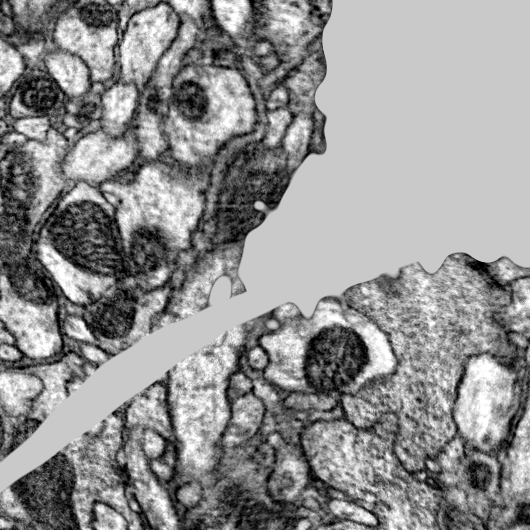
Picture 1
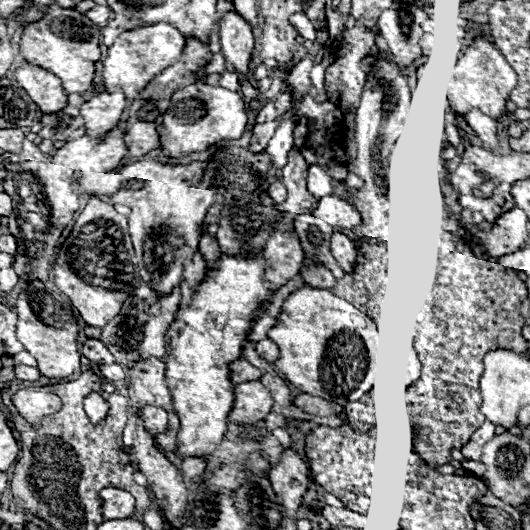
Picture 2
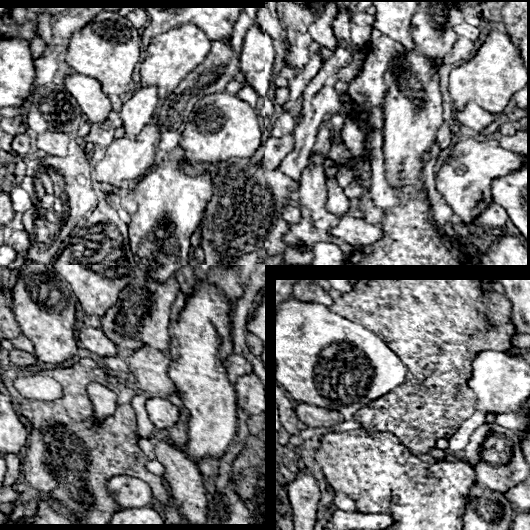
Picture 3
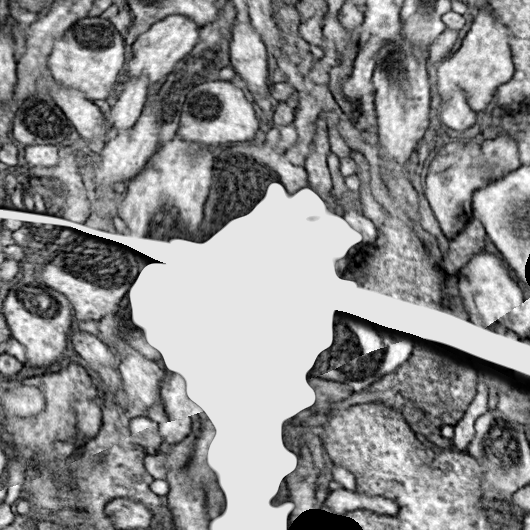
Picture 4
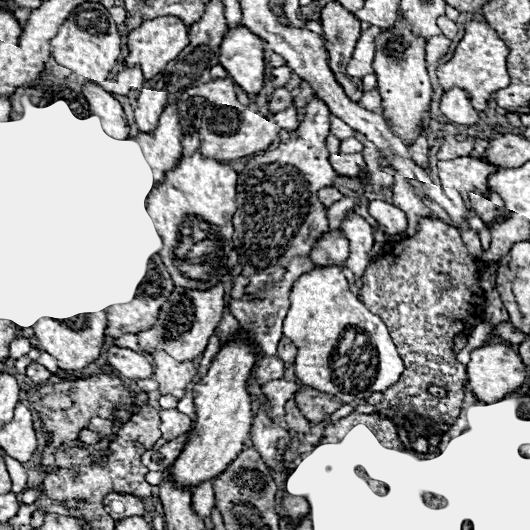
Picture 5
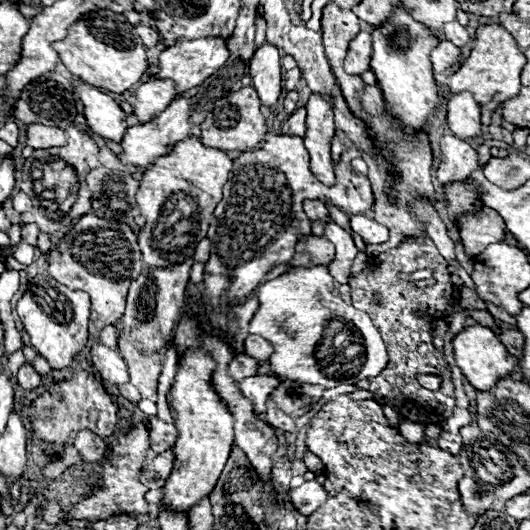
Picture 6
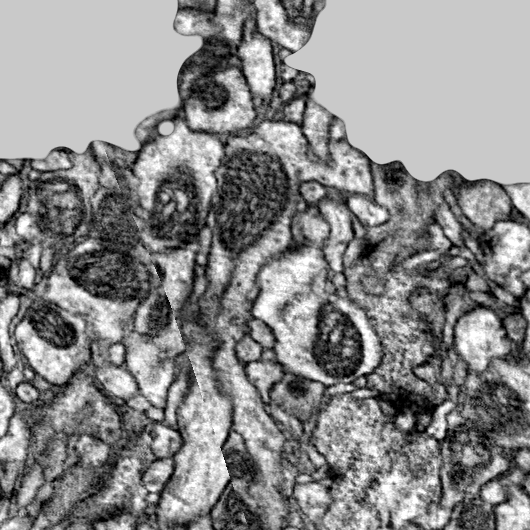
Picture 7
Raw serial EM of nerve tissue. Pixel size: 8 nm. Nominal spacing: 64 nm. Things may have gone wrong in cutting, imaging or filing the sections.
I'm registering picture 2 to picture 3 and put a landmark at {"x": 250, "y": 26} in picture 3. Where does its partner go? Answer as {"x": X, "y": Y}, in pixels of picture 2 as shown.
{"x": 229, "y": 16}

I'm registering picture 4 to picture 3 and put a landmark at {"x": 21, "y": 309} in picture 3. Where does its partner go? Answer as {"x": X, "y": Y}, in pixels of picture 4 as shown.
{"x": 12, "y": 314}

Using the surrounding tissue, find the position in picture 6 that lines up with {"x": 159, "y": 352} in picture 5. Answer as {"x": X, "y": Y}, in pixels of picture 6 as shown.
{"x": 128, "y": 347}

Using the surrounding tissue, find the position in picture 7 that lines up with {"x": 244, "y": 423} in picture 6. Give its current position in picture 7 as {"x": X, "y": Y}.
{"x": 245, "y": 409}

